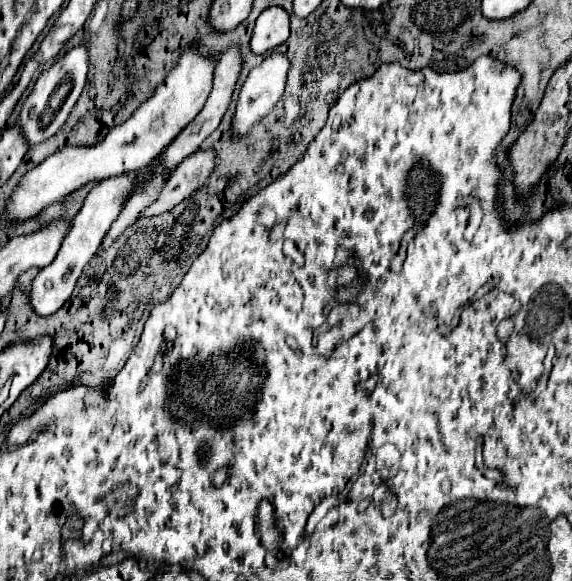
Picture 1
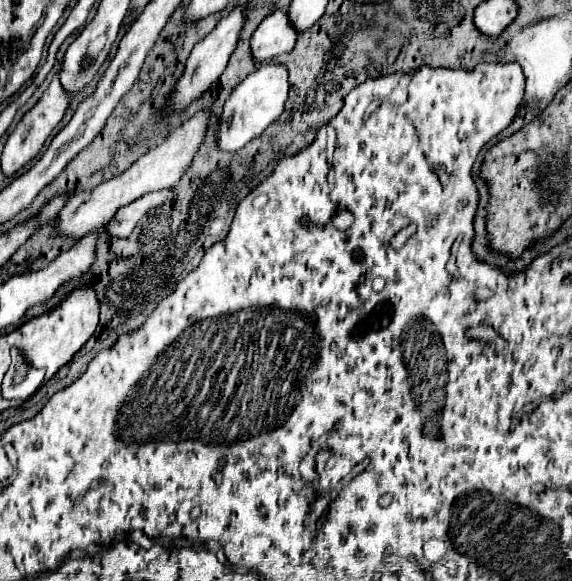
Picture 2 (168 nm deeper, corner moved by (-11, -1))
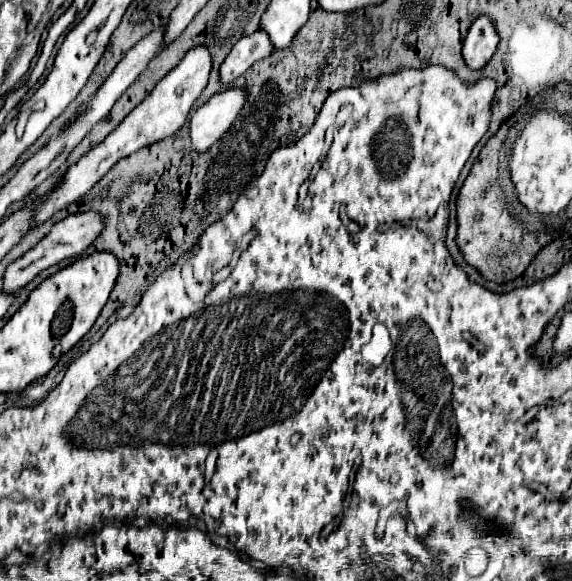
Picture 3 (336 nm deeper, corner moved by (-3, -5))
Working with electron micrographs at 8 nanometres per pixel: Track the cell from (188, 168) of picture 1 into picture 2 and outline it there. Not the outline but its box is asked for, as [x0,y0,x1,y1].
[107,191,173,237]

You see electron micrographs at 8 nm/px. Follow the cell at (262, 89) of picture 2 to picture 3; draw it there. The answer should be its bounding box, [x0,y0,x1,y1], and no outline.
[189,89,247,151]

